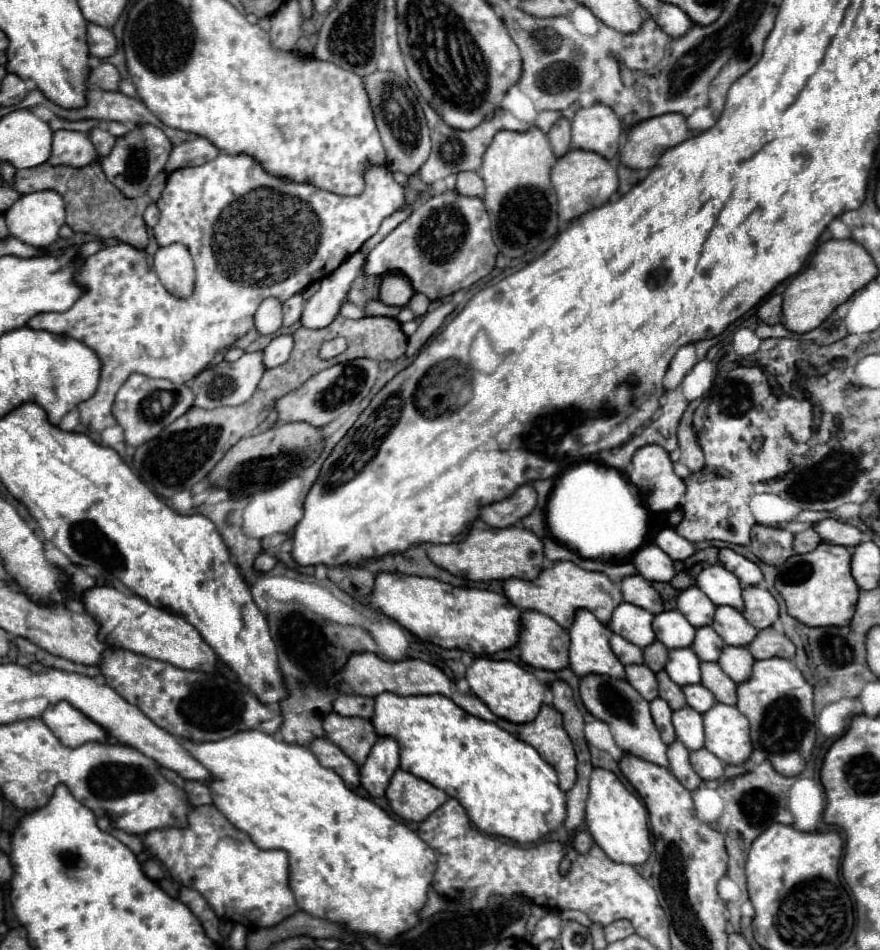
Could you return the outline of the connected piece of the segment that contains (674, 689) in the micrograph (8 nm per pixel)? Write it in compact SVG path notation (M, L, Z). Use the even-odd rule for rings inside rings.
M657 672L657 680L659 680L659 696L663 700L667 700L667 704L673 708L673 710L679 710L679 708L685 708L687 706L687 700L685 700L685 694L683 694L683 688L677 686L669 676L667 672Z

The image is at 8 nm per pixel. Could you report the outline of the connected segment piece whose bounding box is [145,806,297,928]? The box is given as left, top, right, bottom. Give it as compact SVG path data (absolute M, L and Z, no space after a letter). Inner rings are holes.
M197 806L189 814L187 828L167 828L167 830L149 832L145 836L145 846L151 850L155 858L159 858L165 864L173 880L181 882L183 886L199 890L219 918L245 916L257 922L257 926L267 928L267 926L279 924L281 920L297 912L297 902L289 886L287 854L283 850L259 850L249 840L249 836L239 828L235 828L215 806Z

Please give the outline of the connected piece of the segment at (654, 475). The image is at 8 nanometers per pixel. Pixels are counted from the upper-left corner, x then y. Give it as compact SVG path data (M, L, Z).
M657 444L635 452L627 476L641 490L653 512L675 510L685 496L685 482L675 474L669 452Z

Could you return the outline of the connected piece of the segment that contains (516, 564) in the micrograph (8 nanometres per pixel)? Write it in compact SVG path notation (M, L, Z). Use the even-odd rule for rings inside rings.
M479 522L471 528L469 536L459 544L427 546L427 556L439 568L445 568L455 576L463 576L473 582L509 580L509 578L535 580L543 570L543 542L531 530L519 526L489 528Z

